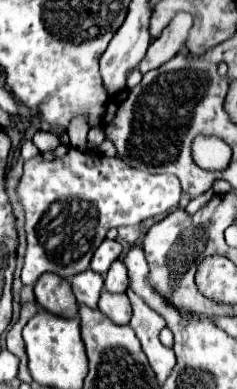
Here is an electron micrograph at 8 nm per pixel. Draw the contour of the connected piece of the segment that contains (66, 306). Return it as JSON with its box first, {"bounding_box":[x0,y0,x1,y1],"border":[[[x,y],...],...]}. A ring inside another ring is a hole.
{"bounding_box":[34,274,78,318],"border":[[[44,274],[38,278],[34,286],[36,304],[44,310],[62,316],[62,318],[76,318],[78,316],[78,304],[72,296],[70,284],[56,274]]]}

